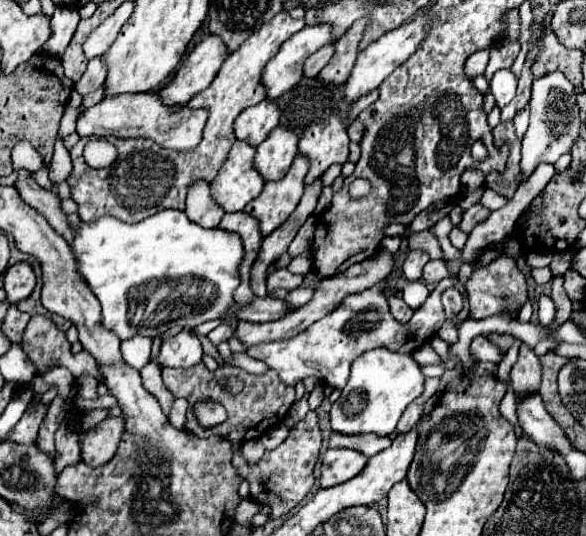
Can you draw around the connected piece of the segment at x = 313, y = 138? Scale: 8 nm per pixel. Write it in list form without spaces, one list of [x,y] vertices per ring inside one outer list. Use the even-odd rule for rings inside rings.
[[[333,112],[323,122],[311,124],[299,140],[299,152],[311,160],[305,184],[319,178],[331,164],[345,164],[349,156],[347,118]]]

